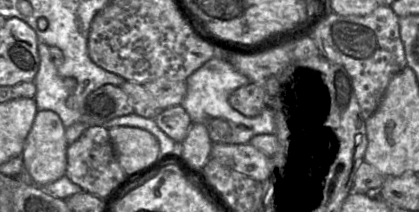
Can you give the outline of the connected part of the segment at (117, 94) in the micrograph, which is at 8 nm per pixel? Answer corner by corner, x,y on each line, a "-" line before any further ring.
105,84
93,91
85,101
85,110
80,120
65,130
68,146
92,126
103,126
108,121
134,113
125,91
120,86

